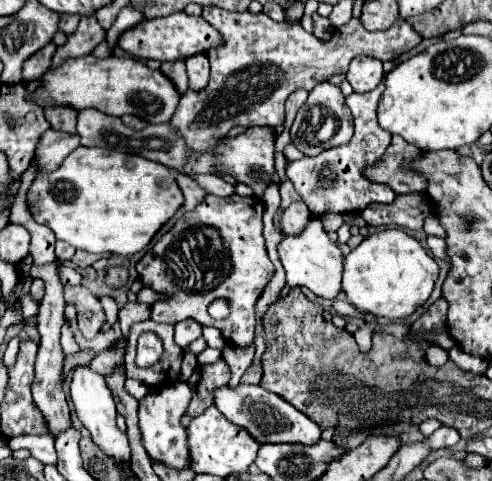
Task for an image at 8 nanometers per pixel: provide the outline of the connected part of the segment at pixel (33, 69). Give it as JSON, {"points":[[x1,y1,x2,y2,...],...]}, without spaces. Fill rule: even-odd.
{"points":[[50,43,44,49,40,49,40,53,34,53,32,57,28,57,28,61,24,61,22,81,36,81,36,79,40,79,48,71,54,51,56,51,56,45]]}

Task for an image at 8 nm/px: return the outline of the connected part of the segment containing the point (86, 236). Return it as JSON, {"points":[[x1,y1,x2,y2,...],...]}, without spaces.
{"points":[[80,145,64,159,58,169,40,171,34,177,26,193,26,201,30,211,38,215,36,223,48,225,56,239,88,253,132,255,150,243,152,235,176,213,184,197,176,185,176,179,172,179,172,171,166,165,158,165,156,161,148,161,140,155,124,155,114,149]]}

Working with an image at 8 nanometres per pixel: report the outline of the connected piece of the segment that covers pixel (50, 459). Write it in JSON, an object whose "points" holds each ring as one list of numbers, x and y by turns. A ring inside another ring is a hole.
{"points":[[20,435,10,439,8,445,12,445,12,449,28,449,38,461,56,465,56,449,52,441,50,435]]}

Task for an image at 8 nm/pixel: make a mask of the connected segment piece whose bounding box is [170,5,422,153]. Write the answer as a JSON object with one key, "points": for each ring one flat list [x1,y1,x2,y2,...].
{"points":[[206,5,202,17,220,33,222,43,208,49,210,81,200,91,186,91,170,121,174,133,184,139,194,153,208,153,236,125,272,125,284,123,284,101,296,89,310,91,336,73,346,73,348,63,358,55,370,55,380,61,392,61,412,51,422,37,404,19,386,31,368,31,352,17,346,25,332,31,328,41,306,33,300,23,274,21,266,13,228,11]]}

